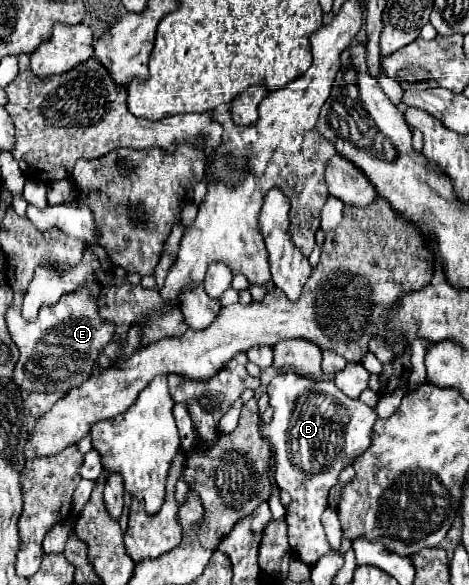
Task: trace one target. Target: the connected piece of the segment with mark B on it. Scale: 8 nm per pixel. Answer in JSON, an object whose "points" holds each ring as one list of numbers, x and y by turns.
{"points":[[291,371,279,373,277,377,273,377,273,381,267,385,267,393,269,393,269,405,273,407,273,419,269,423,261,423,259,433,263,439,267,439,273,445,275,481,277,481,279,489,283,489,291,495,291,503,285,511,289,545,303,563,313,567,327,551,331,551,329,541,323,531,323,525,321,525,321,515,329,505,327,503,329,489,337,483,339,473,347,465,351,465,361,453,367,451,377,415,365,403,361,403,357,399,349,399,343,391,337,389,337,385,333,381,313,381,313,379,301,377]]}

